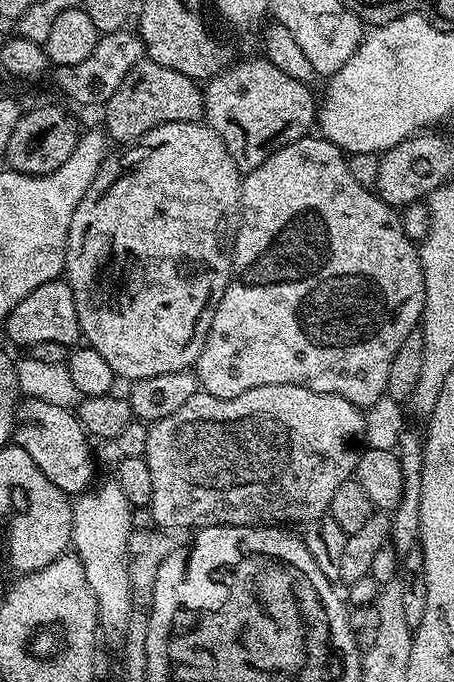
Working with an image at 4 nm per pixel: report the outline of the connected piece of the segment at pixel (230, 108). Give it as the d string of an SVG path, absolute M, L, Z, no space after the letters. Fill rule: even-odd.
M266 58L244 59L223 68L203 85L202 91L208 127L220 135L236 167L247 174L262 166L282 146L313 131L318 120L318 100L312 97L309 85L290 78L290 74L282 74Z

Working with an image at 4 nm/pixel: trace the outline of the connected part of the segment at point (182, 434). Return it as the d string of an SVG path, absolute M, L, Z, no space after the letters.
M275 384L274 386L254 386L254 390L246 390L246 394L238 394L238 398L214 398L209 392L200 390L190 402L174 410L167 418L151 421L146 438L144 461L150 466L150 479L154 486L154 494L150 509L154 516L156 528L160 530L173 530L172 528L213 528L229 524L230 526L292 526L288 524L307 525L309 520L316 520L325 515L328 510L330 498L334 498L334 490L342 486L342 482L353 479L356 463L360 457L361 449L356 443L361 443L364 434L365 413L346 398L336 394L322 394L302 386L293 384Z

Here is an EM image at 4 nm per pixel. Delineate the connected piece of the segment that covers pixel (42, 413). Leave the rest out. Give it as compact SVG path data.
M21 399L16 405L14 443L26 450L26 454L34 458L38 470L42 470L42 474L46 474L46 478L50 478L50 482L54 482L54 486L68 497L75 498L93 487L92 458L88 446L90 437L69 409L40 400Z

